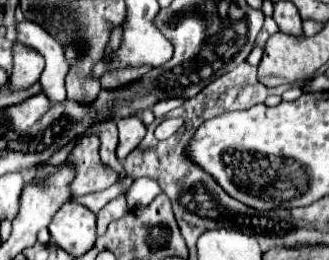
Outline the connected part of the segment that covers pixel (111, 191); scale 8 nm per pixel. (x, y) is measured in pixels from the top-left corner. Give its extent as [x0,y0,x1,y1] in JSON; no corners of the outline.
[75,178,133,214]

